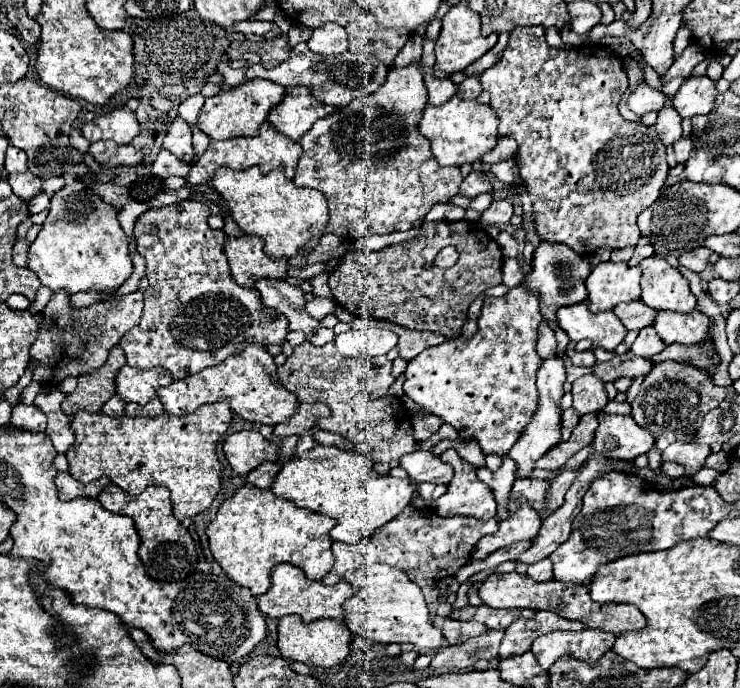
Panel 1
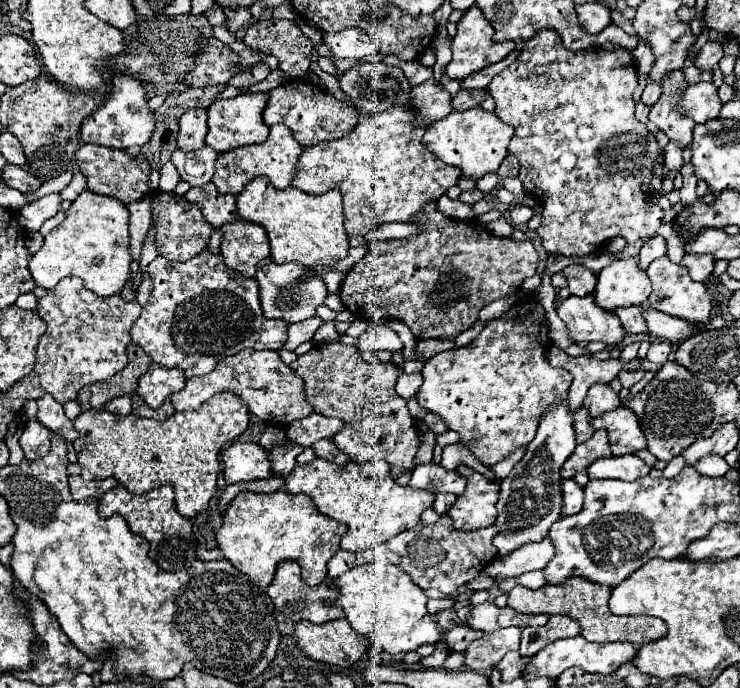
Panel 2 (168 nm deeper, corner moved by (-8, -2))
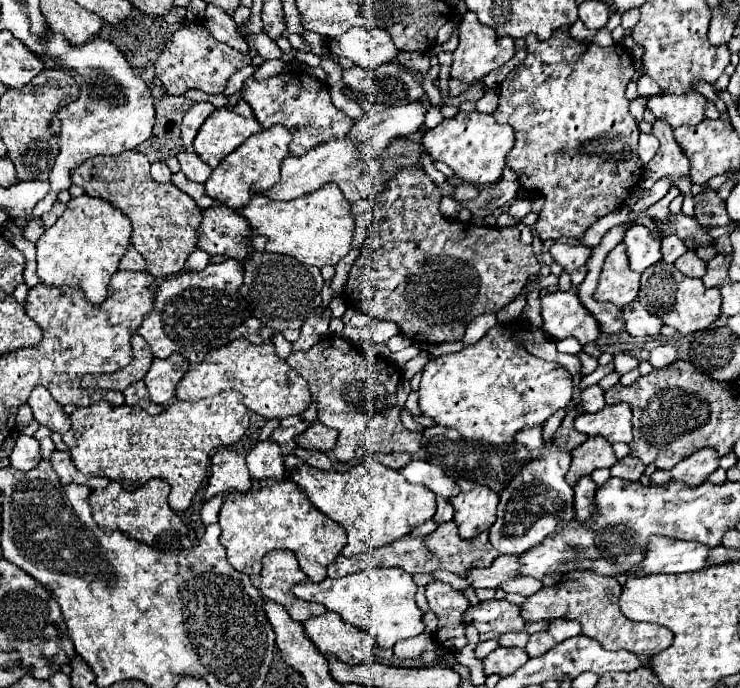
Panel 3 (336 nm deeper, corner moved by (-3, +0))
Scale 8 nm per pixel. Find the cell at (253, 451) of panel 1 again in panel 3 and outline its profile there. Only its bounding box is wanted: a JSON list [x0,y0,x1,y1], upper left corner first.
[203,448,251,500]

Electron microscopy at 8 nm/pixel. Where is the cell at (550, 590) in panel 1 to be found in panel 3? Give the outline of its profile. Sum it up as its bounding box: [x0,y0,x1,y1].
[521,570,673,656]

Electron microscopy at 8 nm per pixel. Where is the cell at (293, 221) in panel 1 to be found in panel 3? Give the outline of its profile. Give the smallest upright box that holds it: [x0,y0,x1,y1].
[241,184,355,266]

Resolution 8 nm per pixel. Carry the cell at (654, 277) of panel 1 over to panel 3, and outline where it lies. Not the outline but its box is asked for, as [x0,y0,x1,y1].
[637,262,721,336]

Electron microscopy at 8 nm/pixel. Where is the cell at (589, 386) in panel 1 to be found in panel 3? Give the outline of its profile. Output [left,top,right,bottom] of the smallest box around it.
[581,386,605,412]

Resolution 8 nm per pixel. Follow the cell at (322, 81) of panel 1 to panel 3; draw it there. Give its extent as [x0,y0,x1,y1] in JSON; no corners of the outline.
[343,64,427,106]

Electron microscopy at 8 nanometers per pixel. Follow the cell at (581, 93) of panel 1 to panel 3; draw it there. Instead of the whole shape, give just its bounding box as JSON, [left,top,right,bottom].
[495,30,643,240]

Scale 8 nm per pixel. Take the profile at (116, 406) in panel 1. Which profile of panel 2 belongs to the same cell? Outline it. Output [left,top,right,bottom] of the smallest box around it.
[104,396,132,416]

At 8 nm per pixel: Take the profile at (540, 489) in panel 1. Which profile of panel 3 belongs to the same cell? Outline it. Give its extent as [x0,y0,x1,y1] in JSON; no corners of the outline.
[575,476,599,520]

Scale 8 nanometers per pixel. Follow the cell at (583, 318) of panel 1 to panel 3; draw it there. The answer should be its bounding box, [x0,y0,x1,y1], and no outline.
[541,292,599,344]

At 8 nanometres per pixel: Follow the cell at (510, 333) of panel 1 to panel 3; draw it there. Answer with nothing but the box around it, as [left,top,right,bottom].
[419,324,571,444]

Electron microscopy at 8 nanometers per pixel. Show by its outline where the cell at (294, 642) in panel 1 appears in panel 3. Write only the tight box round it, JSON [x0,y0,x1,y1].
[303,612,375,664]

